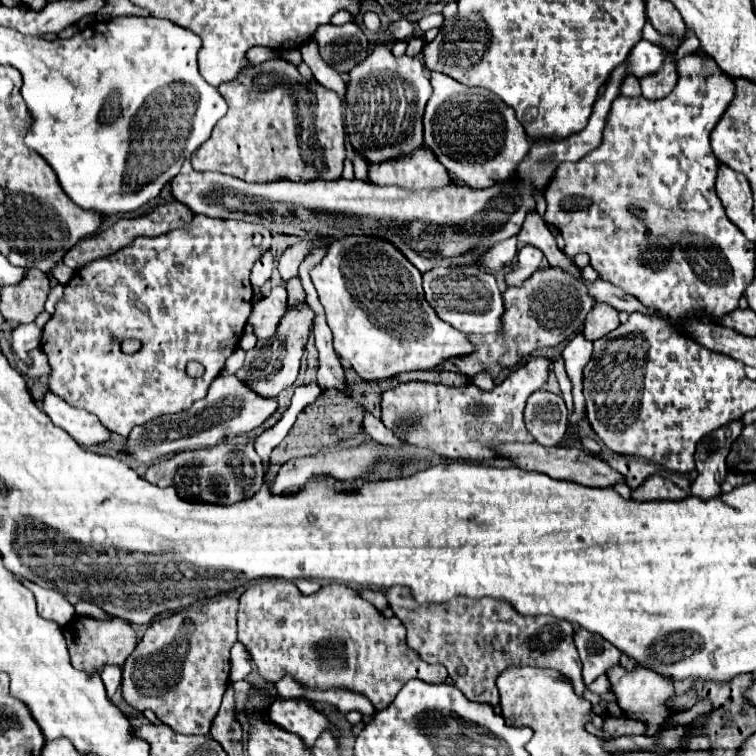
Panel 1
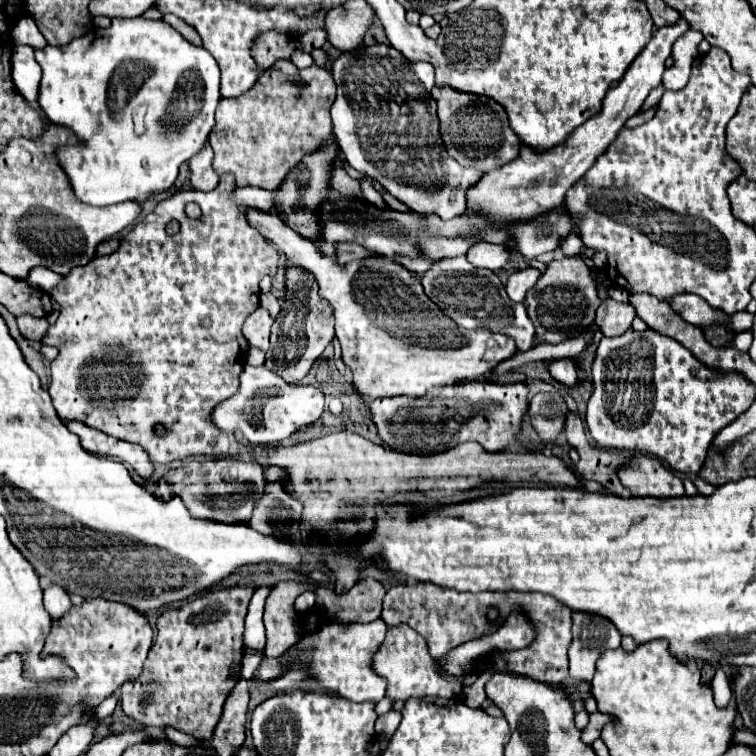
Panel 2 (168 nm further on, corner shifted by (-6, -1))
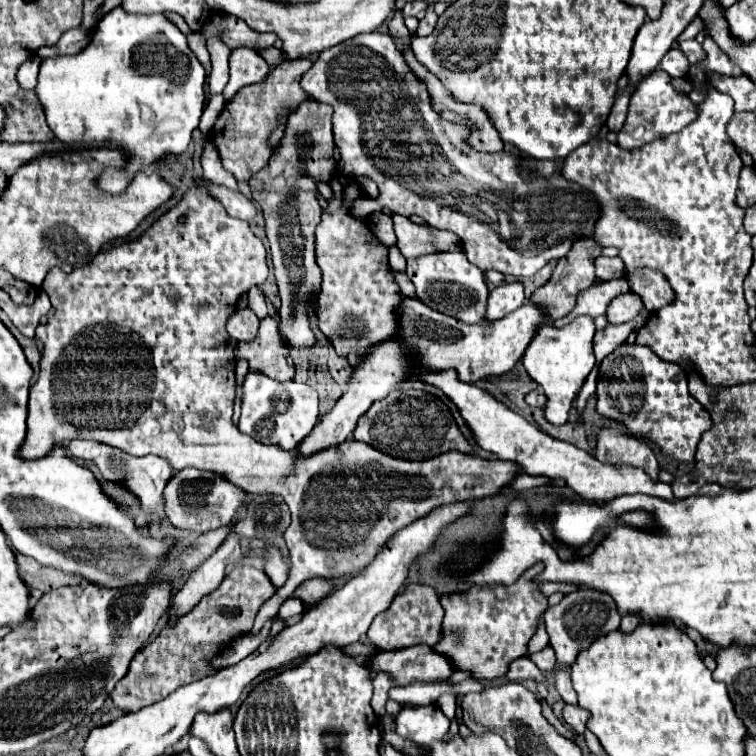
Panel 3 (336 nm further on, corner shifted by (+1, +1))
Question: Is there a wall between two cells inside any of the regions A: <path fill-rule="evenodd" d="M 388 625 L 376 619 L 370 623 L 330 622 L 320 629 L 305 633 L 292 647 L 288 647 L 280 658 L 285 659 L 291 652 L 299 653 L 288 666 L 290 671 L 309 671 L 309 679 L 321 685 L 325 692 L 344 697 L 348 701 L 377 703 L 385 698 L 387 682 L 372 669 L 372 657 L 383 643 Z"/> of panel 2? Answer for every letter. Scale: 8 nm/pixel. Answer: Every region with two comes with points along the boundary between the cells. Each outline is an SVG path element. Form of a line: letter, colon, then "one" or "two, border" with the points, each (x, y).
A: one

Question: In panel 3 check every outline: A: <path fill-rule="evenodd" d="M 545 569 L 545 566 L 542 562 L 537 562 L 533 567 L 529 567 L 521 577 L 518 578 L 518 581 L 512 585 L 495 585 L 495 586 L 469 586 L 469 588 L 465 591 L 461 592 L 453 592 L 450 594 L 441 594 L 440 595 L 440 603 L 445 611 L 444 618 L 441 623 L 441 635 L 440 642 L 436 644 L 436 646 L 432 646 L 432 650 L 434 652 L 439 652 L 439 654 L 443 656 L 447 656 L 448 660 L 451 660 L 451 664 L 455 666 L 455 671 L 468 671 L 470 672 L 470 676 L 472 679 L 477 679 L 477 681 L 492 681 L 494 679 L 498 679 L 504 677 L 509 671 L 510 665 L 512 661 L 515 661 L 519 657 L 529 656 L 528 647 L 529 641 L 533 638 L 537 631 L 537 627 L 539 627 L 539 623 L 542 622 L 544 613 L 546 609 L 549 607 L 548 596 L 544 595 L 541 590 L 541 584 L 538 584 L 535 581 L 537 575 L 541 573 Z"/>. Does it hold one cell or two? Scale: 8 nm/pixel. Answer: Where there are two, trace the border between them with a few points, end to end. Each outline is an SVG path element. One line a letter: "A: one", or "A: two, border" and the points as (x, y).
A: one

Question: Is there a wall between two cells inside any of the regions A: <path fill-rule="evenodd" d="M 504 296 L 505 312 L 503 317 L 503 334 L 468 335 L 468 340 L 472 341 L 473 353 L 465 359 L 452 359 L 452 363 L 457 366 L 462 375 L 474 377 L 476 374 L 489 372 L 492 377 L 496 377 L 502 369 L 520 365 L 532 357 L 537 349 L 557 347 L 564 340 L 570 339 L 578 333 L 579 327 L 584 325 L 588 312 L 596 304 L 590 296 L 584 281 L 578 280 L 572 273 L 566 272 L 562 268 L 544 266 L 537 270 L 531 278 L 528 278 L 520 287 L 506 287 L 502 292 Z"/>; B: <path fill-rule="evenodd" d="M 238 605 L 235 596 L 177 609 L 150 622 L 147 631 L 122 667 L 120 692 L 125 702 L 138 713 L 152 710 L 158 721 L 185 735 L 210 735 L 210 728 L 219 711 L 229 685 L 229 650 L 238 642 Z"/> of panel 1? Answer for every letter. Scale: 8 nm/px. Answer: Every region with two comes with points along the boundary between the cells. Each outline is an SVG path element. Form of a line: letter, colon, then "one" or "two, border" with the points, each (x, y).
A: one
B: one

